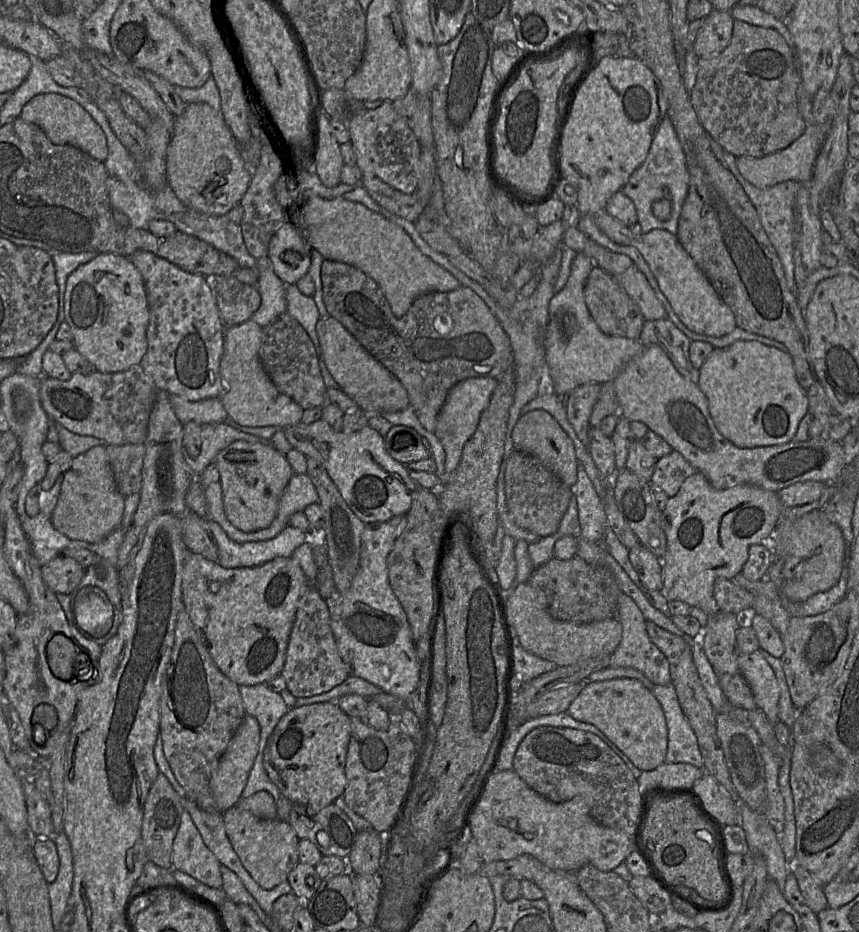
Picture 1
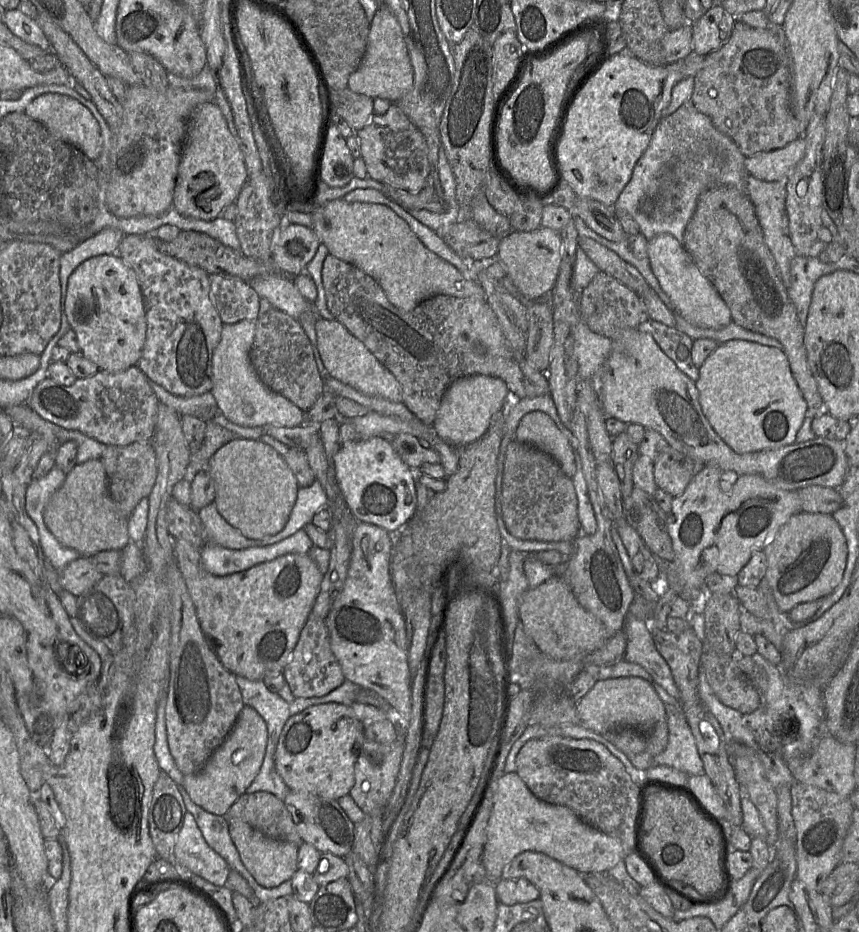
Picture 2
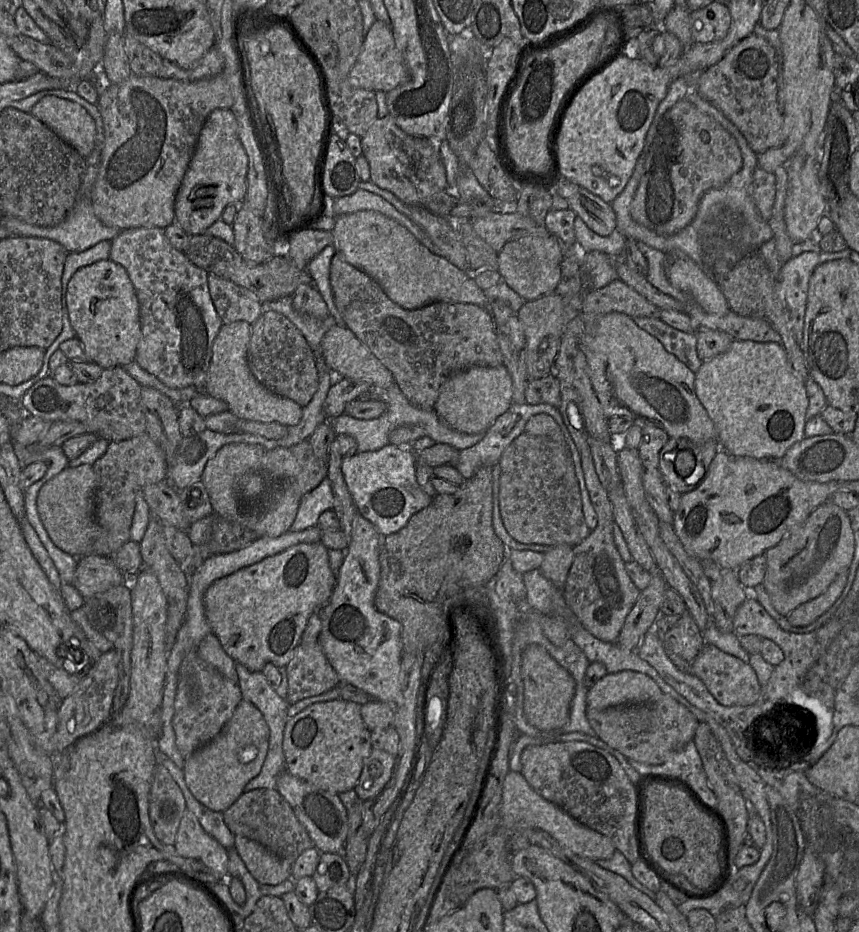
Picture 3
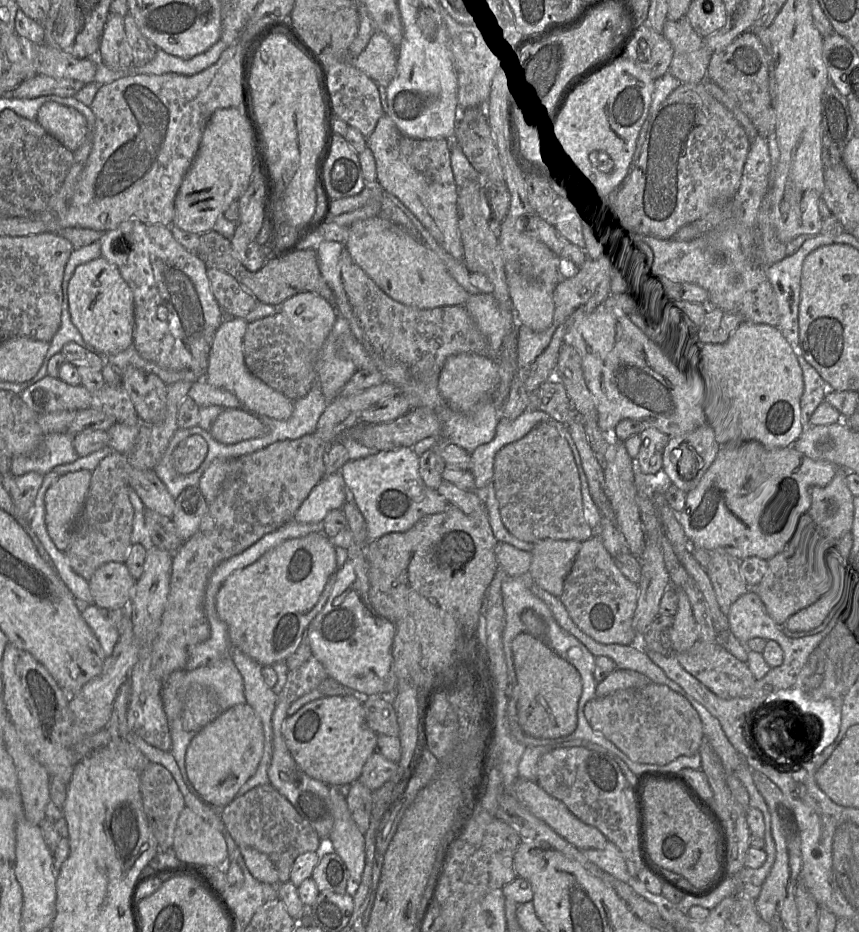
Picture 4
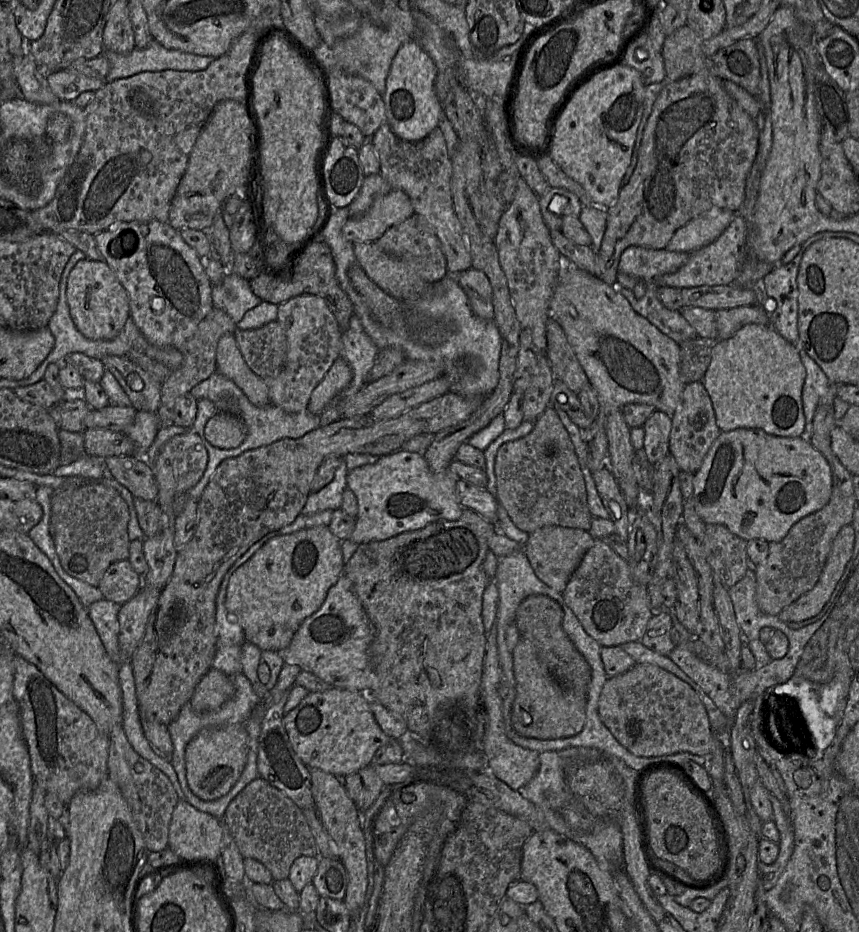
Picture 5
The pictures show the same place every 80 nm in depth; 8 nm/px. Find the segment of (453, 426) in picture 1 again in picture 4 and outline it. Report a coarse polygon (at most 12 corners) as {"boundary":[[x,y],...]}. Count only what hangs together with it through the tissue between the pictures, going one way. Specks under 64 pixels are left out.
{"boundary":[[463,352],[439,375],[441,397],[469,412],[494,390],[496,359]]}

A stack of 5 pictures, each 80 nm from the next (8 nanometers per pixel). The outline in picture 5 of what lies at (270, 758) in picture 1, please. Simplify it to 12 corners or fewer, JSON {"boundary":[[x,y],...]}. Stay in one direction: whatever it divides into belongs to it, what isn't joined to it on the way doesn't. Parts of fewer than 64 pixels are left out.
{"boundary":[[311,692],[283,718],[309,769],[344,780],[393,738],[366,693]]}

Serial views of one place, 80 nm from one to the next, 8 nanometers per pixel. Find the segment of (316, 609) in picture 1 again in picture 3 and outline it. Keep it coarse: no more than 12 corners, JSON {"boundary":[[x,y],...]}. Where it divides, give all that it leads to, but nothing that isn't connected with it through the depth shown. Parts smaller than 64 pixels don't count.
{"boundary":[[319,643],[298,644],[286,666],[289,705],[342,682]]}

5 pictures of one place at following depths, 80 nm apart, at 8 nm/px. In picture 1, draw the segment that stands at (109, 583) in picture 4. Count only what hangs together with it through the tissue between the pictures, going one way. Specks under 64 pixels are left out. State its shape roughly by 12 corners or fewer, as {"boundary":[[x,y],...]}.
{"boundary":[[60,555],[41,567],[46,585],[70,595],[85,568]]}

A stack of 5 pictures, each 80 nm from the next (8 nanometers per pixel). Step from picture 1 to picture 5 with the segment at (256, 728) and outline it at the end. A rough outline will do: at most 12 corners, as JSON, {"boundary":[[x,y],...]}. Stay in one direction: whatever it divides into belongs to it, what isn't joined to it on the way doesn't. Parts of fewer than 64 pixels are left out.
{"boundary":[[245,723],[205,727],[185,749],[192,792],[226,795],[244,770]]}

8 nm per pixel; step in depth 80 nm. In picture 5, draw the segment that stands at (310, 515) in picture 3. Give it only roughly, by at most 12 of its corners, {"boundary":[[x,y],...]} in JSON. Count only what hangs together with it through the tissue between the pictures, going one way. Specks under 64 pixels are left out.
{"boundary":[[345,460],[333,480],[312,492],[301,514],[313,515],[342,506],[347,488]]}

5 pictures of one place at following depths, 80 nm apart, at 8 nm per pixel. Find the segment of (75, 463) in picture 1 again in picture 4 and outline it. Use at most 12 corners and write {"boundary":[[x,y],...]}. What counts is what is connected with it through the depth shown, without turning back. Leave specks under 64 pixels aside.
{"boundary":[[92,472],[61,475],[45,494],[49,536],[64,552]]}

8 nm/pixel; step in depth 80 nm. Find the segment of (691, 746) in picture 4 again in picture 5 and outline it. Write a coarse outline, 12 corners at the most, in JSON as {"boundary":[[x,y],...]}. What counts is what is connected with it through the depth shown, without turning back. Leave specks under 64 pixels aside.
{"boundary":[[637,663],[608,677],[598,715],[638,757],[706,756],[699,693]]}

